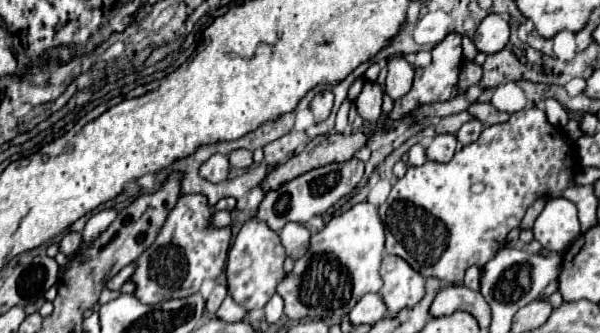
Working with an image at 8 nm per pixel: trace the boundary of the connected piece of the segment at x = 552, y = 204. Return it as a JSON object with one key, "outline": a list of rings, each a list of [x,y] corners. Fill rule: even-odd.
{"outline":[[[549,198],[533,226],[535,240],[549,252],[561,252],[581,232],[577,206],[565,198]]]}

